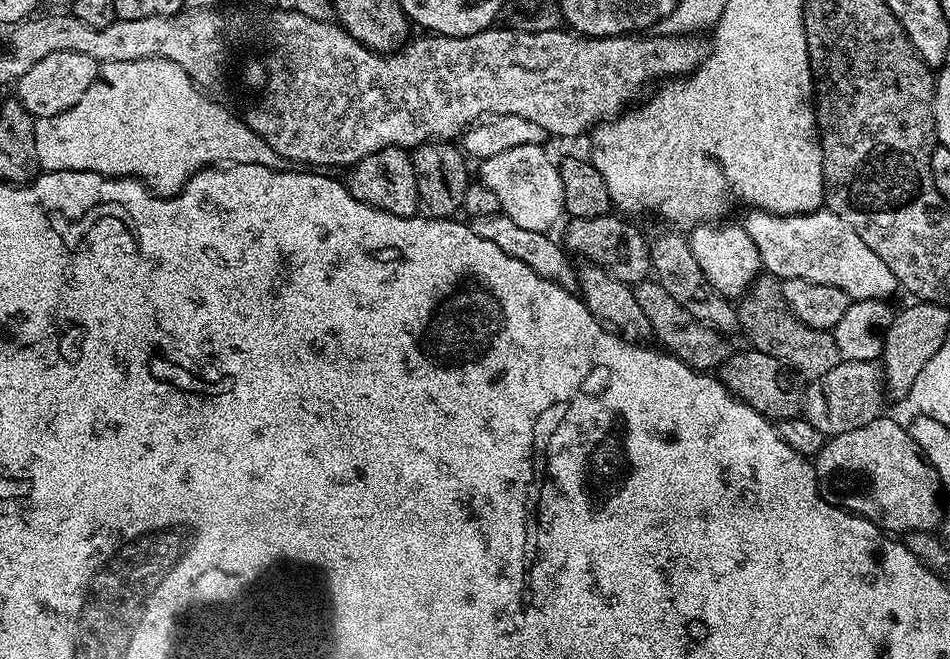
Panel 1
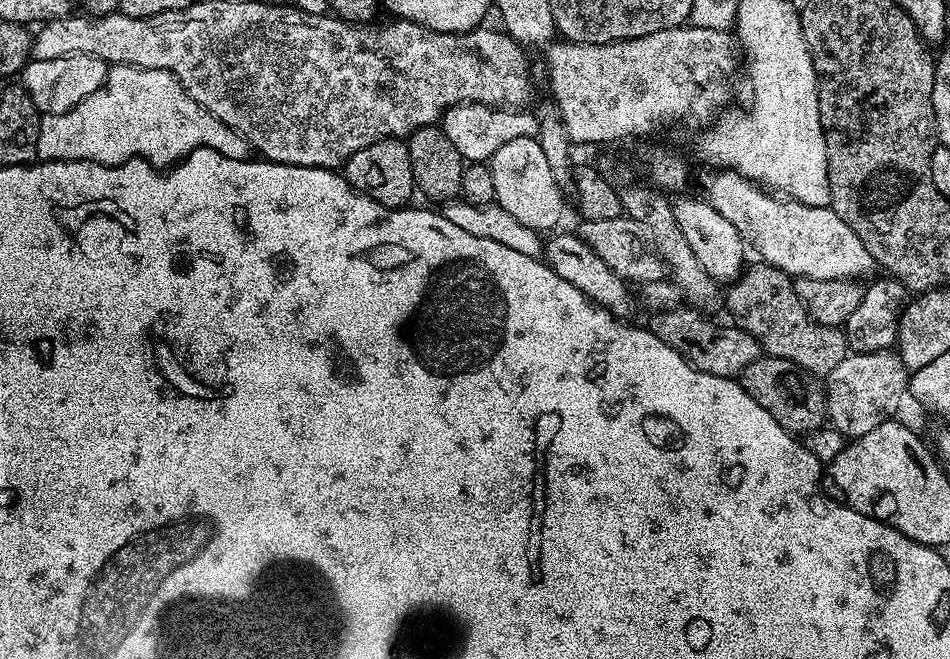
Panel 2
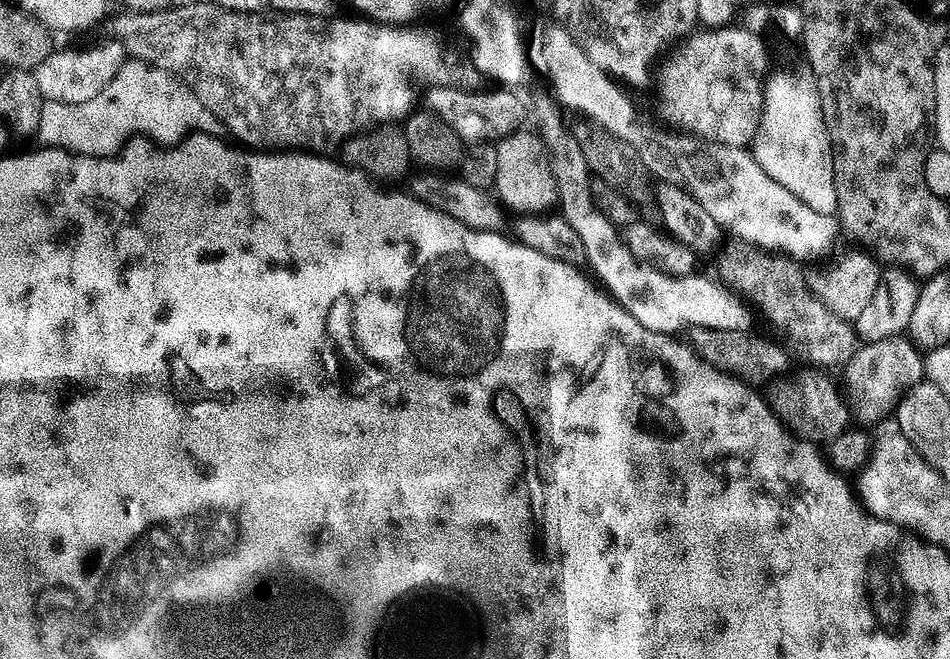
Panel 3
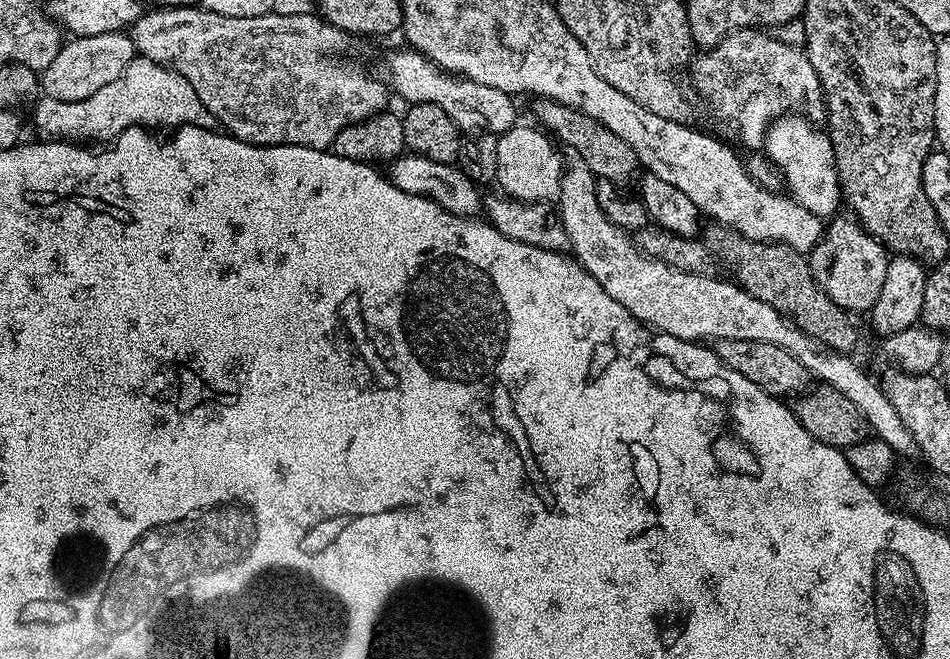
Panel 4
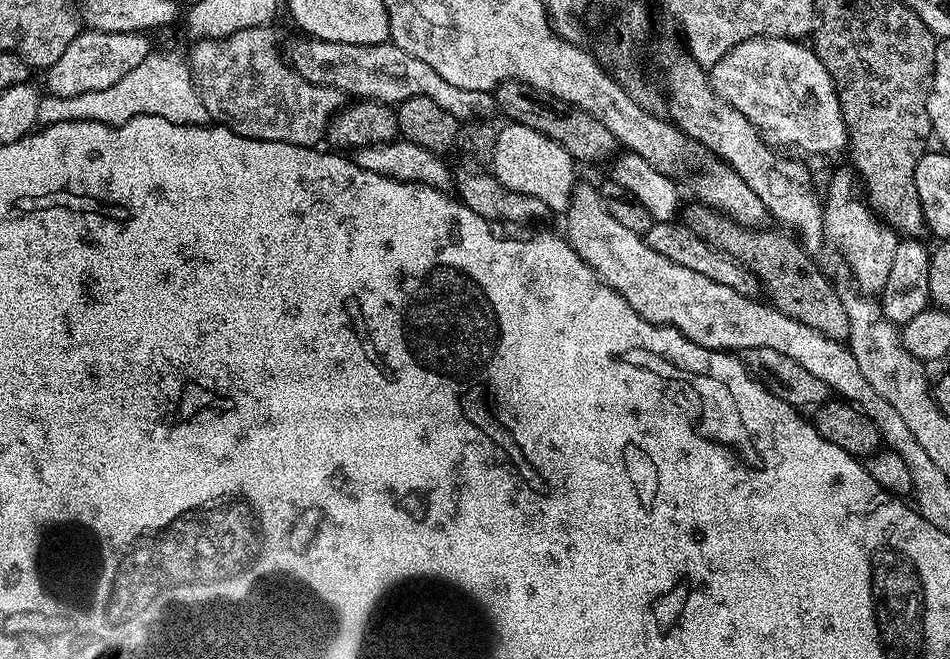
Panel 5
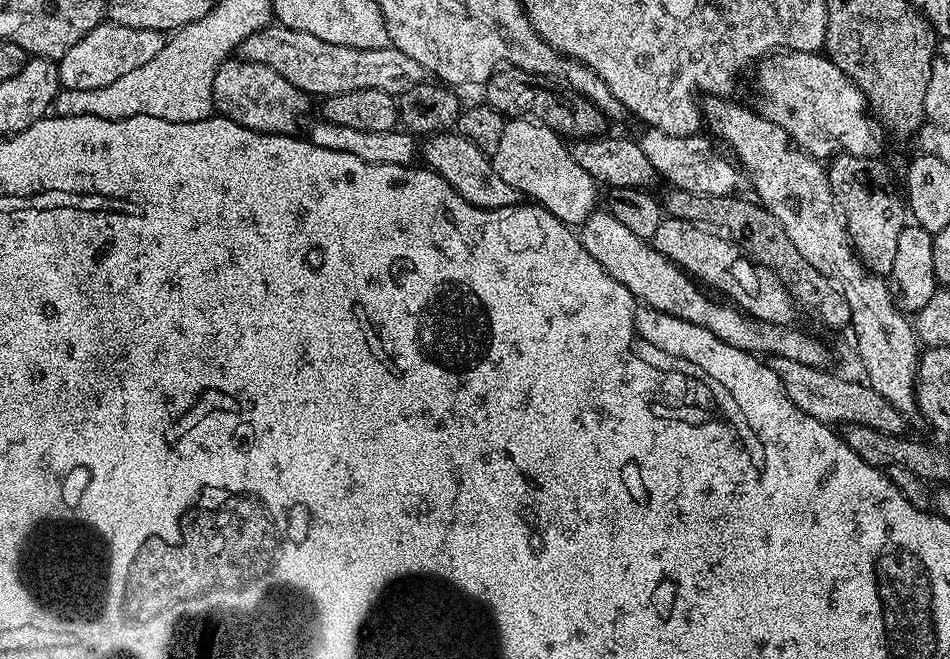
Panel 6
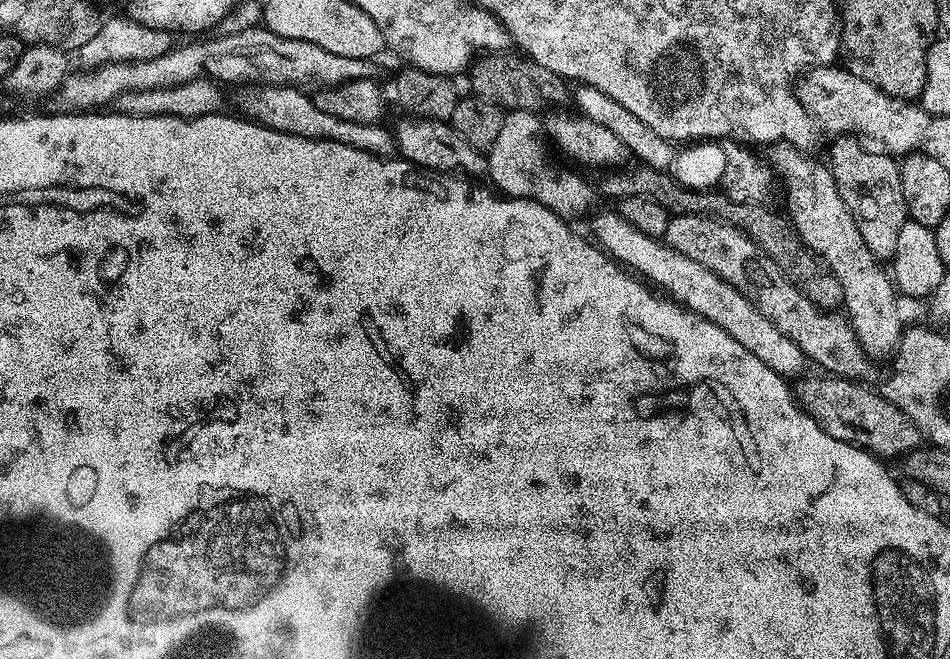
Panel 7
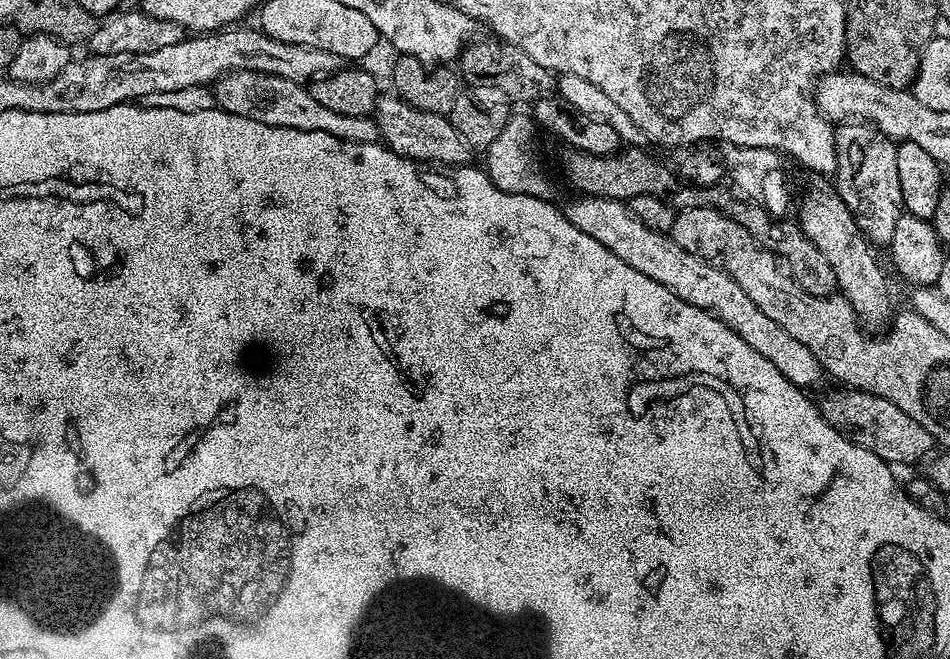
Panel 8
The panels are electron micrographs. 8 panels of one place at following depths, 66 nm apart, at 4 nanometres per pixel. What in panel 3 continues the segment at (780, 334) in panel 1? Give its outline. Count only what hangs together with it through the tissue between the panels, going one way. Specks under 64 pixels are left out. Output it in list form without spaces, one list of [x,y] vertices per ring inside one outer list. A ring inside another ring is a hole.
[[[732,242],[728,252],[719,253],[720,261],[716,268],[718,279],[725,288],[729,288],[748,306],[755,310],[776,332],[785,336],[783,339],[790,345],[791,351],[801,356],[805,365],[817,370],[839,369],[847,366],[850,358],[856,353],[858,337],[851,323],[838,318],[818,298],[804,281],[805,269],[789,256],[781,256],[778,252],[765,252],[753,244]]]

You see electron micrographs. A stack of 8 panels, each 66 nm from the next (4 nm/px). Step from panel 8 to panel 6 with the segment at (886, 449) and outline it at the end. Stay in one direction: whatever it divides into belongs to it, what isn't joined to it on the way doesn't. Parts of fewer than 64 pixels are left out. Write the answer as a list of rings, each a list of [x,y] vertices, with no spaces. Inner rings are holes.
[[[781,356],[771,357],[770,366],[774,370],[774,374],[778,374],[778,378],[782,382],[786,394],[794,402],[794,406],[798,406],[798,410],[802,410],[802,414],[806,414],[818,422],[829,426],[861,424],[870,426],[879,432],[885,432],[890,436],[899,436],[905,431],[906,417],[897,408],[890,406],[890,402],[886,402],[886,398],[882,398],[882,394],[869,388],[867,383],[855,384],[854,381],[847,380],[844,376],[835,376],[834,373],[828,372],[829,370],[824,368],[806,366],[802,362],[794,362],[790,358]]]

